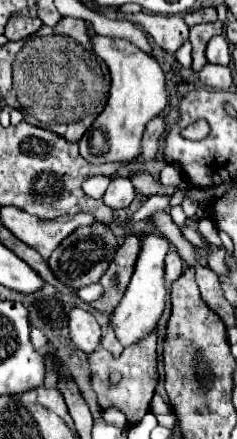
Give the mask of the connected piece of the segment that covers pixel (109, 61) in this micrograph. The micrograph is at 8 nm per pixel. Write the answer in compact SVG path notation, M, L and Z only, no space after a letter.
M91 36L93 52L105 60L111 74L111 90L103 112L91 124L89 132L79 140L81 156L91 164L103 162L133 162L139 154L141 134L145 124L155 118L167 104L165 94L165 76L155 58L139 50L131 40L109 38L109 36Z

